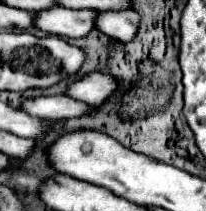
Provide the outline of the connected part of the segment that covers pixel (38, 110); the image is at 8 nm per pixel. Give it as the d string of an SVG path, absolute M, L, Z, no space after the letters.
M33 97L33 99L23 99L21 109L29 113L31 117L39 119L49 119L49 121L59 121L59 119L69 119L69 117L79 117L89 113L93 107L85 105L81 101L75 101L71 97Z

